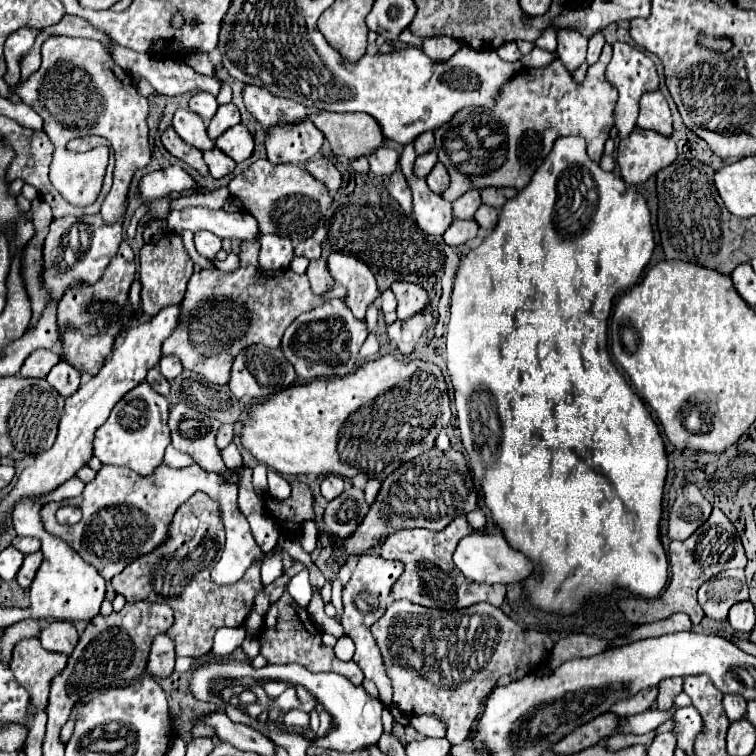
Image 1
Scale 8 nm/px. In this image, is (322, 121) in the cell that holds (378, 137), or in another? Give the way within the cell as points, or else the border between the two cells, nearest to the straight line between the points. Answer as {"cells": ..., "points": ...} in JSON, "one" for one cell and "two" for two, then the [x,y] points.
{"cells":"one","points":[[350,136]]}

